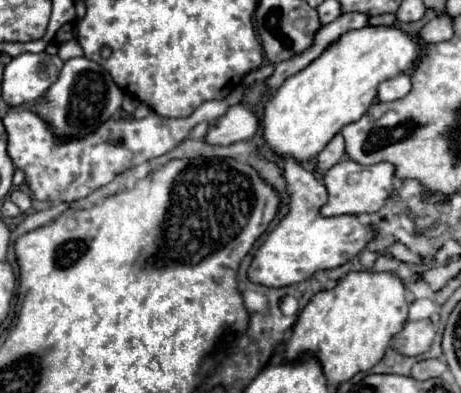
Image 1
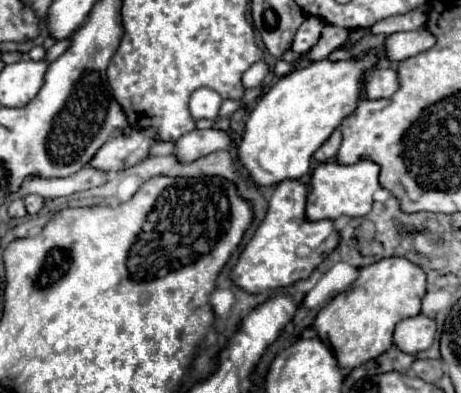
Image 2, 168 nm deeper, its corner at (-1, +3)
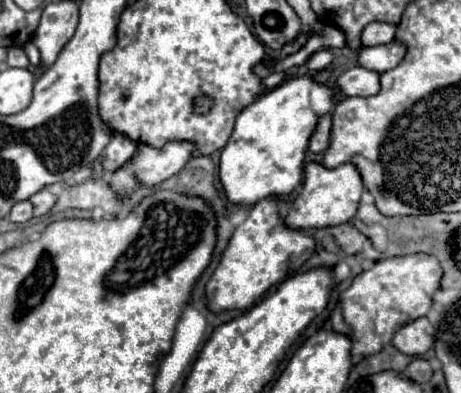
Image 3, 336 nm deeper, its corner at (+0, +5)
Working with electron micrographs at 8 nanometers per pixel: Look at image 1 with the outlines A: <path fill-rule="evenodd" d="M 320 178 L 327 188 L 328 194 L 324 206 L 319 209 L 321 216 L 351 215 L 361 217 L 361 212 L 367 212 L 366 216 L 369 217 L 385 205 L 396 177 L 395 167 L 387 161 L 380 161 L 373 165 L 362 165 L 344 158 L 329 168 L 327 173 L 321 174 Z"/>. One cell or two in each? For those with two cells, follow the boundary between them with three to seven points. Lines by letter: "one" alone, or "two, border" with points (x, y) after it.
A: one

